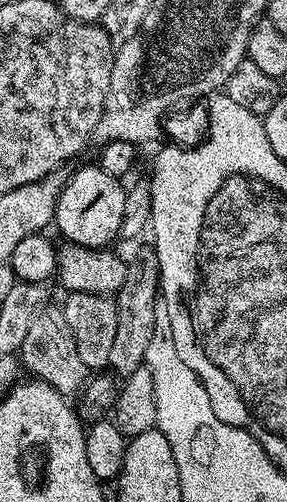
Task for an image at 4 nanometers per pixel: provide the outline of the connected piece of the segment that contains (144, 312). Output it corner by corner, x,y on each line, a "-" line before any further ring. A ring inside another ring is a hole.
146,252
146,254
140,255
139,258
133,259
131,257
129,261
127,261
126,279
124,280
124,284
121,286
121,288
118,289
116,301
118,304
118,311
116,312
116,340
112,340
112,352
110,353
110,361
108,366
111,371
119,370
119,375
125,376
127,374
131,374
132,372
136,372
136,368
145,363
146,353
148,352
148,340
152,340
152,328
156,324
156,304
158,301
160,301
160,283
158,281
158,260
154,257
153,253

